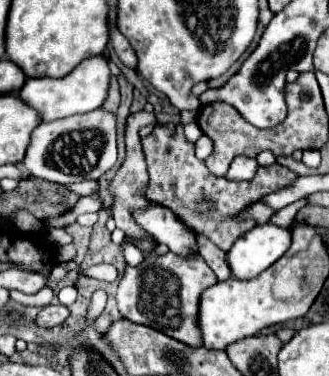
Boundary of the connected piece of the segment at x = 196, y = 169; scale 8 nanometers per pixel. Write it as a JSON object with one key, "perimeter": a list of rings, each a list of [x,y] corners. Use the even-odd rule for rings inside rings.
{"perimeter":[[[175,123],[157,125],[155,131],[143,139],[143,151],[149,167],[147,199],[171,209],[185,225],[189,225],[189,229],[195,233],[205,233],[223,251],[229,251],[231,243],[255,225],[255,221],[235,219],[243,207],[259,201],[267,193],[293,185],[293,181],[299,177],[279,163],[259,167],[251,181],[229,181],[225,177],[217,177],[205,167],[201,159],[195,157],[195,145],[185,139],[183,127]]]}

